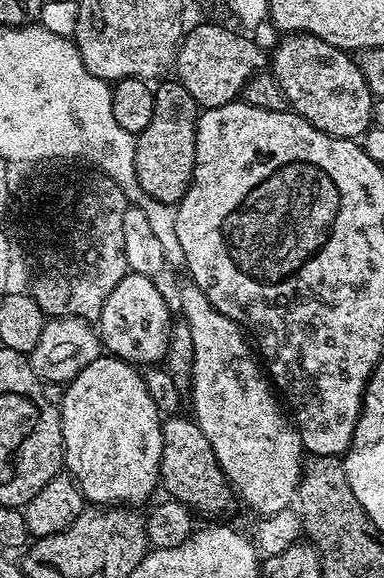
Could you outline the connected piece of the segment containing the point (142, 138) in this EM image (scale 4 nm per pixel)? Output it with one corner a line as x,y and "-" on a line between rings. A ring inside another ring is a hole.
177,81
159,82
154,87
154,104
152,105
152,121
148,121
148,129
136,136
136,181
138,187
161,203
178,204
190,187
190,179
194,175
196,161
196,129
200,108
198,103

